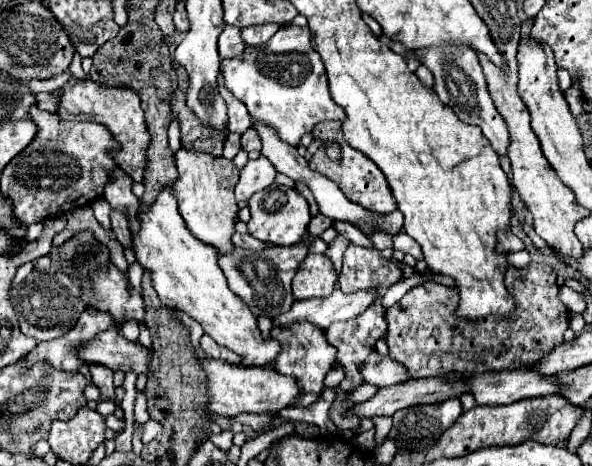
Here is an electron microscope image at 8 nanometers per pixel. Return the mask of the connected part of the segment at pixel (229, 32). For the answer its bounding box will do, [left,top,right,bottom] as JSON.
[218,25,246,59]

